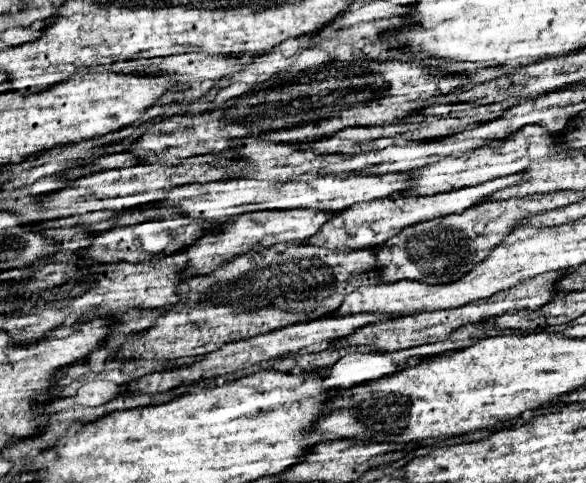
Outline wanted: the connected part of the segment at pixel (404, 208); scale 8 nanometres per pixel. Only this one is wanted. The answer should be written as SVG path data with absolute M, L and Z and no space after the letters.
M506 176L506 178L498 178L498 180L490 180L486 184L474 186L474 188L462 188L462 190L454 190L454 192L444 192L444 194L434 194L434 196L398 196L398 198L378 198L378 200L370 200L366 204L356 204L354 208L348 208L344 212L340 212L336 218L332 218L326 226L322 226L322 230L312 236L310 240L306 240L306 244L312 246L324 246L324 248L338 248L338 246L350 246L356 250L362 248L372 248L372 246L382 246L388 238L392 238L394 234L398 234L400 230L414 226L418 222L426 222L426 220L434 220L434 218L442 218L442 216L450 216L450 214L460 214L464 210L468 210L470 206L482 204L486 202L490 194L514 186L516 180L520 180L518 176Z

